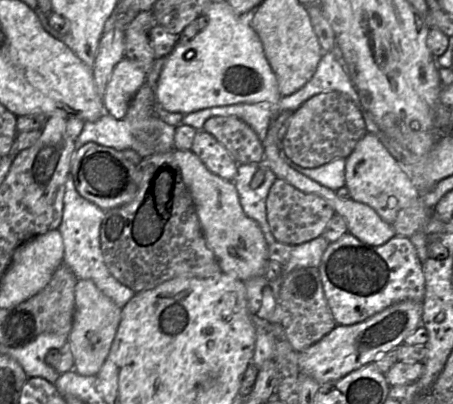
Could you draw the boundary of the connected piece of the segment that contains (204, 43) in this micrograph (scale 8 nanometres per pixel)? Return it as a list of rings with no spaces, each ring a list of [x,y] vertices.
[[[221,1],[219,3],[213,3],[208,6],[203,15],[207,16],[209,23],[205,29],[199,31],[195,37],[193,37],[187,43],[179,43],[174,47],[174,49],[166,56],[166,62],[160,72],[157,89],[156,89],[156,100],[158,103],[167,111],[173,113],[181,113],[183,116],[191,112],[199,111],[202,109],[217,107],[217,106],[226,106],[233,105],[238,103],[259,103],[259,102],[269,102],[272,104],[277,104],[282,97],[278,88],[278,82],[274,71],[272,70],[266,56],[264,54],[264,49],[262,42],[253,30],[249,23],[249,16],[239,16],[234,13],[233,9],[227,3],[227,1]]]

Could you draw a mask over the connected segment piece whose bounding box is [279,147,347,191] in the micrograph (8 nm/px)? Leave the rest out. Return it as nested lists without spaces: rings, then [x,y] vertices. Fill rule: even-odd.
[[[279,147],[279,154],[289,166],[327,188],[336,191],[345,185],[345,165],[347,158],[340,157],[319,167],[305,168],[292,161],[281,147]]]

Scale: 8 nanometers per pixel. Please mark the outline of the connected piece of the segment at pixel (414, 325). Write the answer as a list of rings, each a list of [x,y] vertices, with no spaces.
[[[405,300],[390,305],[362,322],[347,326],[337,325],[322,339],[299,352],[300,372],[320,385],[338,380],[404,344],[405,339],[421,326],[422,314],[421,302]]]

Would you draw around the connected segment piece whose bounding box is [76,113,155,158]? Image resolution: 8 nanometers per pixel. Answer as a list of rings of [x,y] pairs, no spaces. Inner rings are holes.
[[[108,113],[96,121],[87,121],[76,139],[77,146],[88,142],[114,148],[118,151],[132,149],[141,158],[155,154],[155,147],[137,141],[129,132],[130,125],[124,119],[115,119]]]

